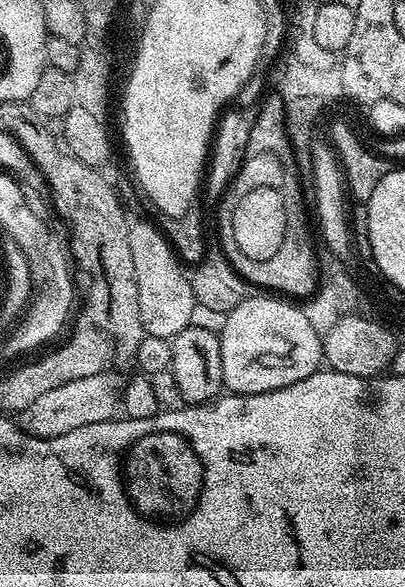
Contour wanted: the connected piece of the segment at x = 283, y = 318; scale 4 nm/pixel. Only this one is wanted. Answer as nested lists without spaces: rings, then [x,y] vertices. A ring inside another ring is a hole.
[[[253,294],[225,317],[225,325],[219,333],[221,337],[221,357],[223,358],[224,387],[230,393],[250,396],[260,392],[279,390],[291,386],[311,374],[315,374],[323,364],[323,336],[316,332],[304,316],[300,307],[285,298],[273,294]]]

